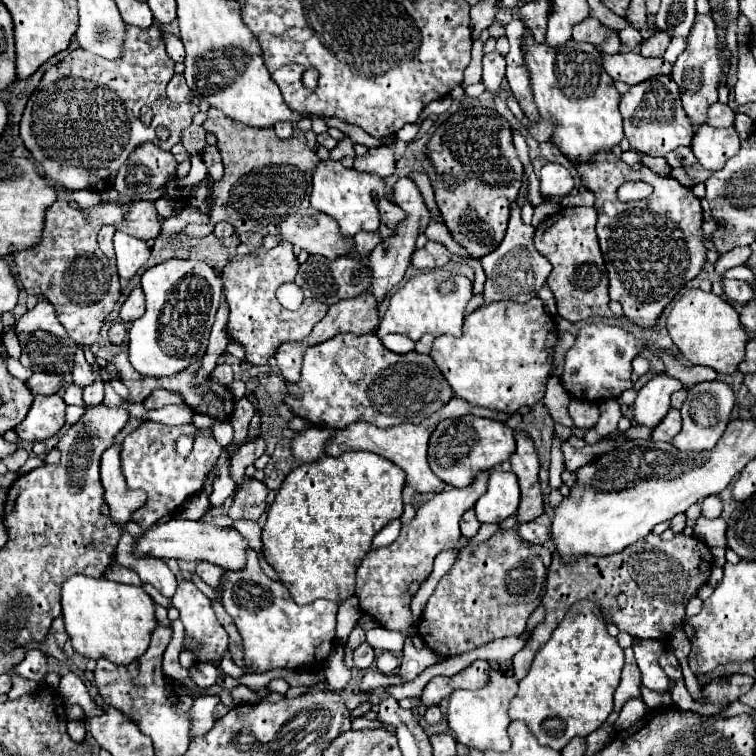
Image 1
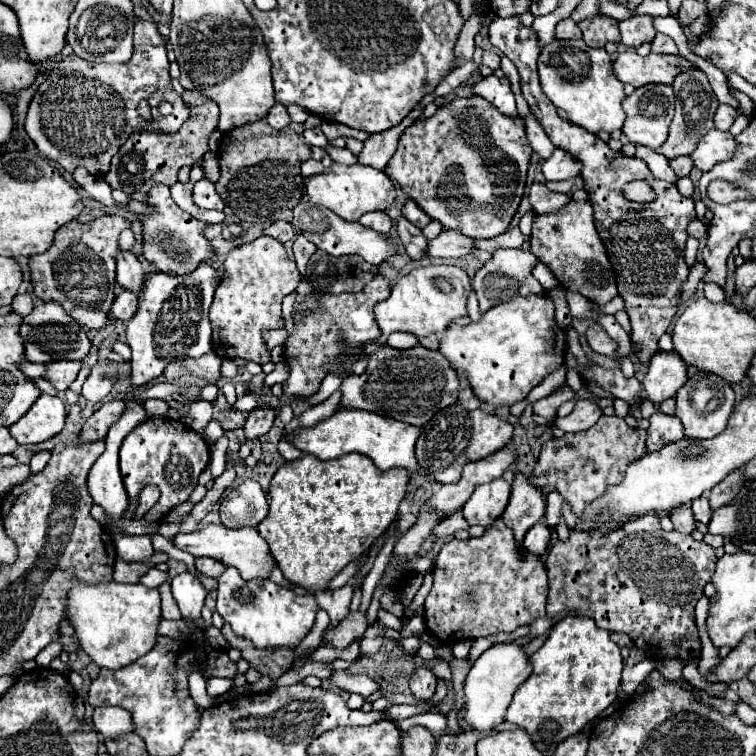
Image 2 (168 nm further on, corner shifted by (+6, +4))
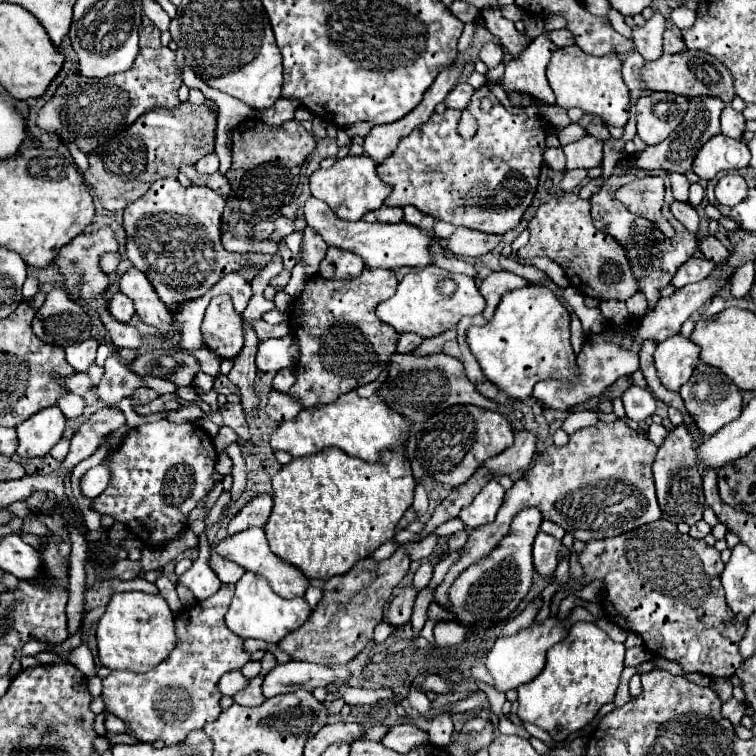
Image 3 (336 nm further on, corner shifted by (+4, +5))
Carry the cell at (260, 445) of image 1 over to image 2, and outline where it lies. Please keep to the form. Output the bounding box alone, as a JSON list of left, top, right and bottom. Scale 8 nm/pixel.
[244,405,276,439]

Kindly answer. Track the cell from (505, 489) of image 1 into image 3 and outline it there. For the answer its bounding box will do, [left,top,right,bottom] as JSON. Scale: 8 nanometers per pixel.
[458,480,504,528]

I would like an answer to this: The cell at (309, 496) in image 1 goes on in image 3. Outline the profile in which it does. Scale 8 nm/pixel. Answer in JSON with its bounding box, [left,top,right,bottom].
[264,448,414,578]

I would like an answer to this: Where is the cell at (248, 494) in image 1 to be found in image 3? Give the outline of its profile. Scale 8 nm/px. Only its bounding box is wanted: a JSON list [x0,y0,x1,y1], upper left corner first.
[228,494,272,534]

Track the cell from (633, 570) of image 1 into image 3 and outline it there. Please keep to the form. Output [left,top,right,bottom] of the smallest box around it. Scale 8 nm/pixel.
[562,518,746,678]

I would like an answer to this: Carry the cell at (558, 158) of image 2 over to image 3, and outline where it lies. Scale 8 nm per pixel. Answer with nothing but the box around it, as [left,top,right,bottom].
[564,134,604,170]

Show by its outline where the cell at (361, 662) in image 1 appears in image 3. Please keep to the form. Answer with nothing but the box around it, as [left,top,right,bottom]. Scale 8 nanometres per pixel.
[388,584,416,626]

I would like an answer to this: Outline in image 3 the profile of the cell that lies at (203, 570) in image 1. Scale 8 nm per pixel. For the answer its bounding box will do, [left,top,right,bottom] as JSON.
[210,554,246,584]

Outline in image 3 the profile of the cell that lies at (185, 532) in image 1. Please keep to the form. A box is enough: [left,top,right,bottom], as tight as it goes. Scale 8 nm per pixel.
[212,528,308,598]

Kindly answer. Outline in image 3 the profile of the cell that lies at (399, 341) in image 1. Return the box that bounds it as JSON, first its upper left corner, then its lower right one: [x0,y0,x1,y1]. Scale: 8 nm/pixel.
[398,334,422,354]

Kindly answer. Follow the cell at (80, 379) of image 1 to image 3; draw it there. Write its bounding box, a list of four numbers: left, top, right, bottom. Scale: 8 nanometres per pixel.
[96,356,148,406]

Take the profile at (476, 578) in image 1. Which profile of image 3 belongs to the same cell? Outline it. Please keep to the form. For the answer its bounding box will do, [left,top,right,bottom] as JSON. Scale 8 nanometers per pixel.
[436,420,662,608]

